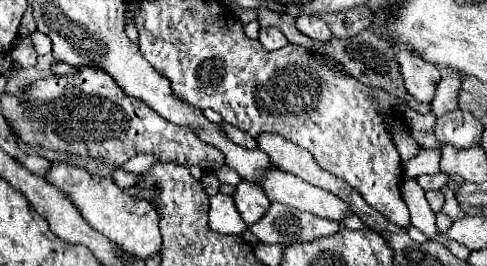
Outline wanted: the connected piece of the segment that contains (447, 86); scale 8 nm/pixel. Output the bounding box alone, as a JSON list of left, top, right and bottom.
[430,70,460,120]

